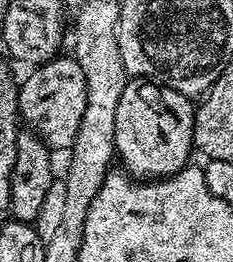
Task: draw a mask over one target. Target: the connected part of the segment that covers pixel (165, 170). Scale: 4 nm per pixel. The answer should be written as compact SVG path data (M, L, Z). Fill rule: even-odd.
M131 77L129 81L126 83L126 87L124 88L124 92L120 92L120 104L116 104L116 132L114 133L114 149L116 151L117 157L122 158L122 162L127 171L133 177L139 180L161 180L164 178L169 178L170 175L175 174L176 172L180 172L188 165L191 161L190 158L190 150L195 149L194 144L194 111L196 109L195 103L183 96L180 92L176 92L172 88L168 88L167 86L161 86L159 82L152 82L148 78L136 78Z

